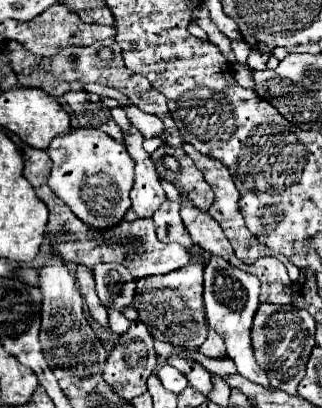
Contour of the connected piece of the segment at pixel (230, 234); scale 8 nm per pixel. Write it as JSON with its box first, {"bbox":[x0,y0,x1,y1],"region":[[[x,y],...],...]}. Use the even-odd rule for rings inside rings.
{"bbox":[196,157,300,281],"region":[[[202,157],[202,165],[196,165],[200,171],[202,171],[202,175],[204,175],[204,179],[212,185],[212,189],[214,189],[214,193],[216,193],[216,201],[212,203],[212,207],[210,207],[210,215],[220,223],[220,227],[224,229],[224,233],[226,233],[226,237],[230,239],[230,243],[232,243],[232,247],[234,247],[234,253],[236,253],[236,257],[238,259],[242,259],[244,263],[255,263],[257,259],[264,256],[274,256],[277,257],[280,261],[282,261],[287,267],[288,273],[290,273],[290,279],[292,281],[296,281],[298,279],[298,275],[300,275],[300,269],[298,267],[294,267],[286,257],[283,255],[278,255],[274,253],[271,249],[266,247],[266,245],[262,245],[250,231],[248,231],[248,227],[246,227],[246,223],[244,223],[244,217],[242,217],[242,213],[240,213],[240,209],[238,209],[238,199],[240,199],[240,191],[236,189],[236,185],[234,185],[234,181],[232,181],[232,177],[230,177],[230,173],[228,173],[228,169],[226,167],[222,167],[218,161],[214,161],[212,157]]]}

